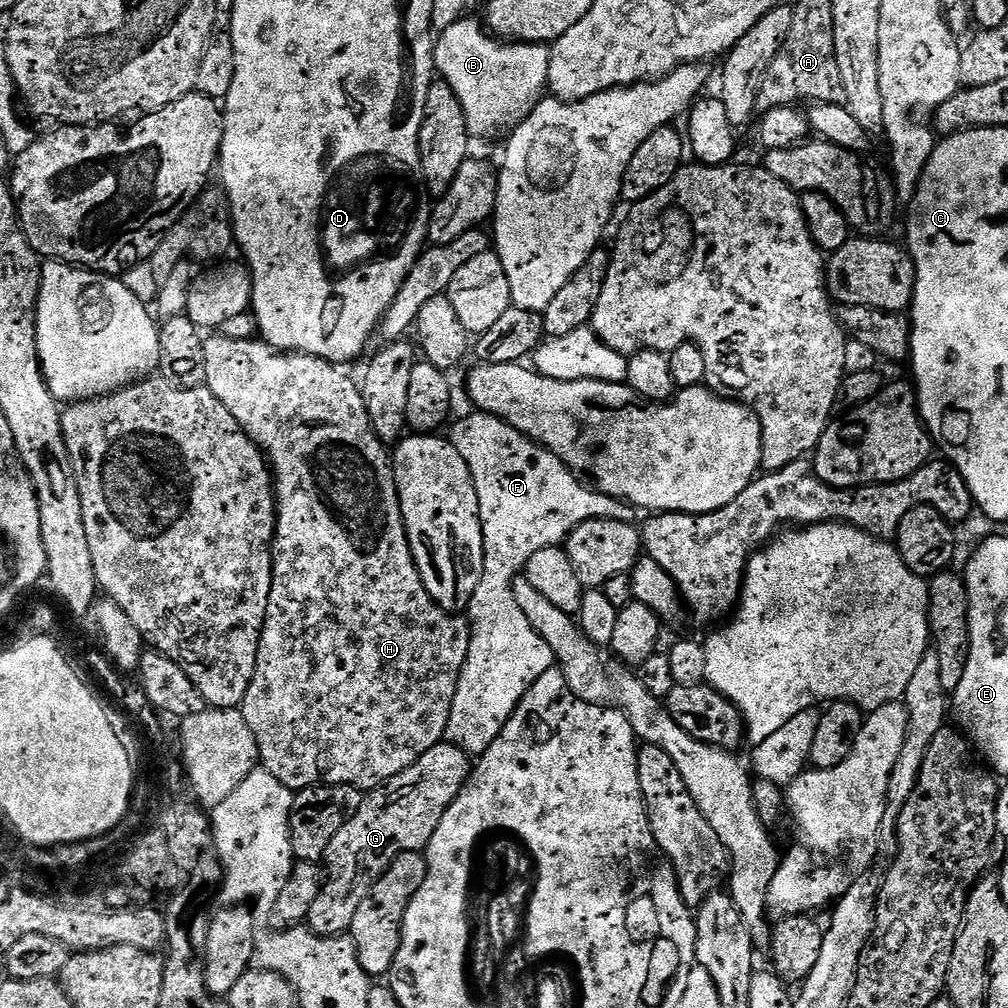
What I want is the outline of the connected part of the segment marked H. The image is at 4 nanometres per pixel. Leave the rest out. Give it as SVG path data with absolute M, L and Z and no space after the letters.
M212 334L205 339L204 349L206 350L206 386L214 394L214 398L218 398L218 402L222 402L222 406L226 406L226 410L230 410L230 414L234 414L234 418L240 423L240 429L264 453L274 473L274 491L276 494L276 538L272 542L270 602L266 606L264 628L260 631L260 649L258 650L258 662L254 670L254 678L246 690L246 698L238 711L244 715L246 724L250 726L250 730L254 734L256 745L260 751L259 763L262 765L263 771L274 774L274 778L278 778L278 782L282 782L287 788L299 790L301 788L314 788L317 784L338 784L341 786L351 786L353 789L364 788L363 790L379 788L381 784L386 783L390 778L402 774L402 770L414 766L414 762L418 762L418 758L422 758L422 754L426 754L426 750L430 750L434 745L441 743L445 739L444 731L447 730L448 723L453 723L454 720L452 703L454 702L456 687L460 681L460 671L464 669L464 663L470 650L472 625L463 615L442 610L442 606L438 606L434 602L434 598L430 598L430 594L426 590L426 586L422 582L420 575L414 574L412 551L408 545L408 532L404 529L404 515L400 509L400 496L396 493L396 477L392 475L390 452L389 449L384 449L385 441L376 435L374 426L370 422L370 414L366 410L364 396L360 392L360 384L357 381L352 381L351 374L347 372L349 369L343 364L332 364L328 360L323 360L317 356L308 356L304 352L281 352L280 349L272 348L259 338L243 340L242 338L228 338L221 334Z

